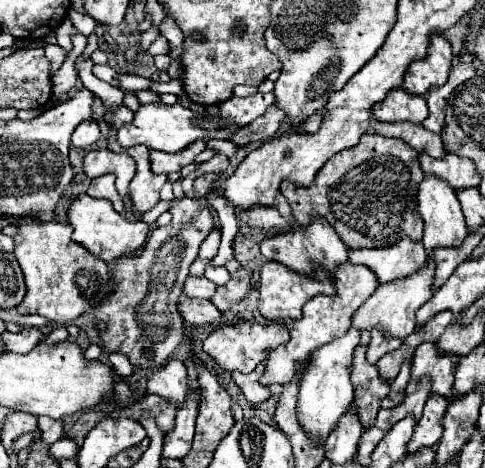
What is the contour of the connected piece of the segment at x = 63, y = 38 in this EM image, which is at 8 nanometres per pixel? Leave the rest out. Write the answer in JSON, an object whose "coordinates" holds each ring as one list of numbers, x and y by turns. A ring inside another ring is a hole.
{"coordinates":[[66,18,64,22,62,22,62,26,58,26,56,28,56,40,58,40,58,46,60,48,64,48,66,50,66,54,72,50,72,42,70,42,70,34,74,32,74,24,70,22,70,18]]}

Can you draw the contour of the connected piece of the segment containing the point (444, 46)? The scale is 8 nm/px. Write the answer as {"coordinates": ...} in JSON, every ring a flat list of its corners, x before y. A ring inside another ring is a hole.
{"coordinates":[[434,34,428,46,424,60,414,62,404,78,404,90,410,94,424,96,432,86,440,86,448,80,452,60,452,48,448,40,440,34]]}

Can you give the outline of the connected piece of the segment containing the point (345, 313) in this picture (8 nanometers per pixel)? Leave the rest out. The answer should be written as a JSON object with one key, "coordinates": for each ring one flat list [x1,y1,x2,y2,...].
{"coordinates":[[342,262,336,266,336,270,332,270,332,286,336,290,334,296,326,296,326,294,318,294,316,298,308,300,304,304,302,310,302,318,294,322,292,330,290,330,290,340,282,346,278,346,270,358,266,360,266,372,264,372,264,384,266,386,278,386,284,384,288,380,294,378,296,374,296,362,310,362,310,356,326,342,330,342,332,338,336,338,336,334,344,334,344,330,348,330,352,324,352,316,356,314,356,310,374,294,376,286,378,286,378,278,376,274,362,264,352,264,352,262]]}

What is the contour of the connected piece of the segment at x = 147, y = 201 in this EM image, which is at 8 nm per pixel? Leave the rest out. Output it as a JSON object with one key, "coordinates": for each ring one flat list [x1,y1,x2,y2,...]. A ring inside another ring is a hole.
{"coordinates":[[132,146,124,152,128,152,136,160,136,174,128,186,128,196,134,212,140,216,160,202,160,188,164,186,166,176,152,174,148,166,150,150,146,146]]}

